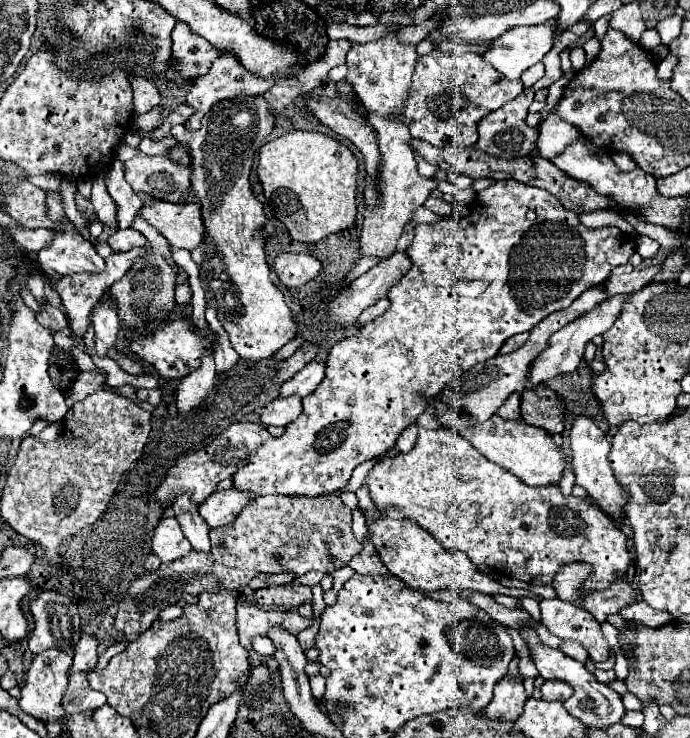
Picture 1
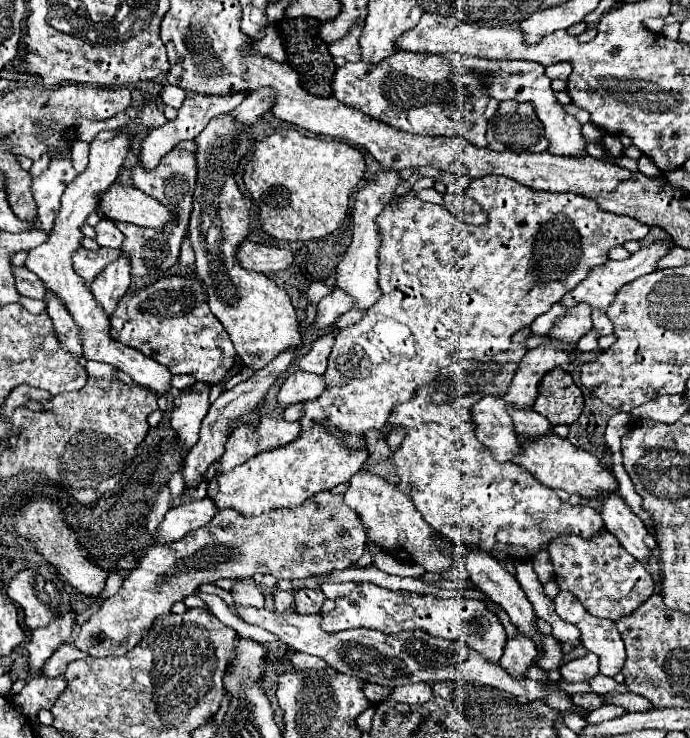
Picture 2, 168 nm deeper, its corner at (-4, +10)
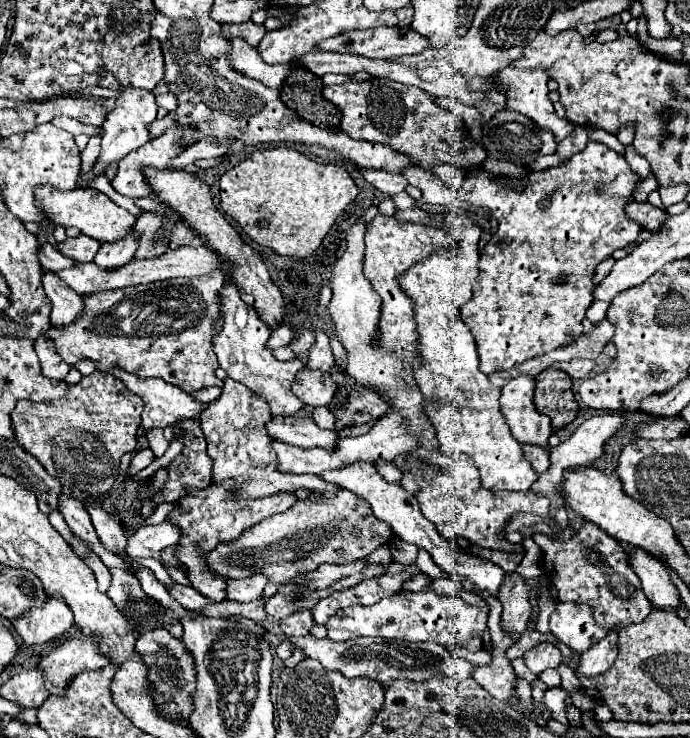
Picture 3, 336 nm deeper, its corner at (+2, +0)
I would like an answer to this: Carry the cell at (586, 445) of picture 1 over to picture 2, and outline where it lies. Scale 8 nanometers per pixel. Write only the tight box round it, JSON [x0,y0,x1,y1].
[601,493,653,563]

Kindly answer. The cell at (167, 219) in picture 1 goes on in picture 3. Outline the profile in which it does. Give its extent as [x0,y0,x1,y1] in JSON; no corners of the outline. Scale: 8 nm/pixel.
[35,187,137,243]

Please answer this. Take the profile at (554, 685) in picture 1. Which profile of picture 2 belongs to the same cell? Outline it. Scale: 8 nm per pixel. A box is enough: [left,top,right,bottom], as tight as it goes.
[559,653,599,683]

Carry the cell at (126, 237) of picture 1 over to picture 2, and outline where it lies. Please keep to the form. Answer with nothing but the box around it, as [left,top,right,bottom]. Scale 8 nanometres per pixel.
[95,221,123,249]

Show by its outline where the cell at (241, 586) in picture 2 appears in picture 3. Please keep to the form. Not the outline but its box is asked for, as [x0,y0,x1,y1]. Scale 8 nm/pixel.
[227,575,269,603]

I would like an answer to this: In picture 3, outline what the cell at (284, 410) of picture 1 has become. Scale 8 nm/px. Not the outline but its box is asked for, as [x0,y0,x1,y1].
[293,371,335,407]

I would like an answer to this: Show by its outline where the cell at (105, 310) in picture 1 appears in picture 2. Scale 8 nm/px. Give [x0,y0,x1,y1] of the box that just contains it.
[91,251,131,313]

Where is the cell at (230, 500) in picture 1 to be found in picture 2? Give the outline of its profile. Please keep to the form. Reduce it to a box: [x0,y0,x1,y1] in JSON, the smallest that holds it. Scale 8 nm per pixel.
[153,499,217,545]

